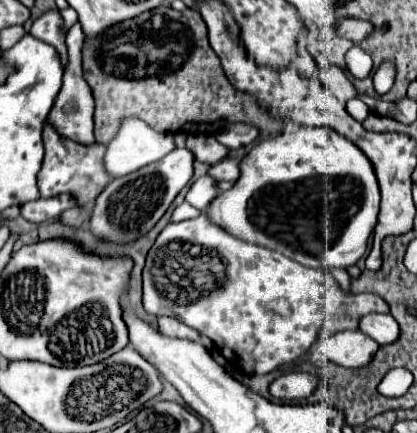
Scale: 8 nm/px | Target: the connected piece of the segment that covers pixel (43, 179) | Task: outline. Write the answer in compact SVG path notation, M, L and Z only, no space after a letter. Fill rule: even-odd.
M48 121L42 131L42 141L44 141L44 161L42 161L42 169L38 173L40 197L50 199L60 193L70 193L80 201L80 205L92 207L92 203L96 201L100 191L110 183L110 177L104 171L104 163L102 163L102 155L104 155L106 147L98 145L98 143L88 145L88 147L74 143L66 137L58 135L58 131Z

